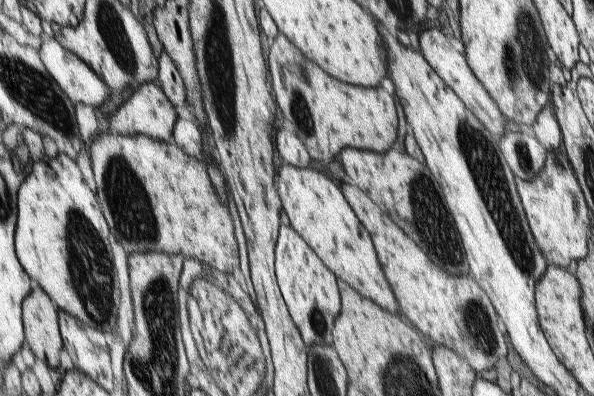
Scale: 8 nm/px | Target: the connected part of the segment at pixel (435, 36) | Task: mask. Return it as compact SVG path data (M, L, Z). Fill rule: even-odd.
M421 29L418 41L423 58L435 71L435 74L455 93L455 96L465 105L465 108L470 109L478 117L479 122L485 126L485 130L493 136L501 136L503 134L504 116L489 98L487 91L478 83L478 80L469 70L464 59L464 53L460 54L453 49L448 39L448 36L437 29Z

